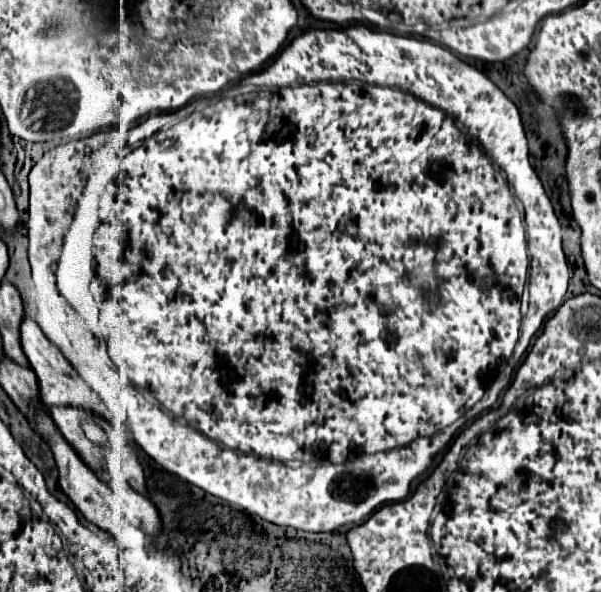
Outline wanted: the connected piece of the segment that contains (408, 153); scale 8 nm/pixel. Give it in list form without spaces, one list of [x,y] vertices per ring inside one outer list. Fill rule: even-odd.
[[[353,24],[353,26],[345,26],[345,28],[329,28],[329,30],[326,30],[326,29],[310,29],[310,30],[308,30],[308,31],[306,31],[306,32],[305,32],[305,34],[301,34],[301,36],[297,36],[297,38],[295,38],[295,40],[293,40],[293,42],[291,42],[291,44],[289,44],[289,46],[287,46],[287,48],[285,48],[285,50],[283,50],[283,52],[281,52],[281,56],[279,56],[279,58],[277,58],[277,60],[275,60],[275,62],[273,62],[273,64],[271,64],[271,66],[270,66],[270,63],[271,63],[271,62],[272,62],[272,58],[270,58],[270,59],[269,59],[269,66],[267,66],[267,68],[265,68],[265,64],[264,64],[264,65],[263,65],[263,66],[262,66],[262,67],[261,67],[261,68],[260,68],[260,67],[259,67],[259,69],[258,69],[258,70],[255,70],[255,71],[256,71],[256,72],[255,72],[255,71],[254,71],[254,70],[253,70],[253,72],[250,72],[250,73],[249,73],[249,74],[251,74],[251,76],[247,76],[247,78],[243,78],[243,76],[242,76],[242,77],[240,77],[240,80],[241,80],[241,84],[255,84],[255,86],[259,86],[259,88],[263,88],[263,92],[251,92],[251,94],[239,94],[239,96],[235,96],[235,98],[219,98],[219,100],[215,100],[215,102],[211,102],[211,100],[201,100],[201,99],[199,99],[199,98],[198,98],[198,97],[195,97],[195,98],[193,98],[193,100],[192,100],[192,101],[191,101],[191,102],[188,102],[188,103],[187,103],[187,104],[185,104],[185,106],[184,106],[184,108],[182,108],[182,107],[181,107],[181,110],[179,110],[179,109],[176,109],[176,110],[169,110],[169,111],[161,111],[161,112],[152,112],[152,113],[151,113],[151,114],[149,114],[149,116],[146,116],[146,119],[145,119],[145,120],[144,120],[144,121],[142,121],[142,122],[141,122],[141,123],[140,123],[140,124],[138,124],[138,123],[137,123],[137,120],[135,120],[135,122],[133,122],[133,124],[132,124],[132,122],[131,122],[131,124],[129,124],[129,122],[119,122],[119,124],[118,124],[118,125],[117,125],[117,126],[113,126],[113,127],[109,127],[109,128],[103,128],[103,130],[100,130],[100,131],[99,131],[99,132],[96,132],[96,133],[95,133],[95,134],[92,134],[92,135],[91,135],[91,136],[87,136],[87,138],[80,138],[80,139],[79,139],[79,140],[71,140],[71,141],[69,141],[69,142],[66,142],[66,143],[62,143],[62,144],[63,144],[63,146],[59,146],[59,145],[58,145],[58,146],[57,146],[57,143],[53,143],[53,141],[49,141],[49,142],[27,142],[27,141],[26,141],[26,143],[27,143],[27,148],[26,148],[26,155],[25,155],[25,161],[24,161],[24,165],[23,165],[23,168],[22,168],[22,170],[21,170],[21,171],[20,171],[20,173],[19,173],[19,175],[17,175],[17,177],[16,177],[16,179],[17,179],[17,182],[18,182],[18,183],[19,183],[19,185],[20,185],[20,188],[21,188],[21,195],[22,195],[22,196],[23,196],[23,197],[24,197],[24,198],[26,198],[26,199],[28,199],[28,197],[29,197],[29,242],[31,242],[31,240],[35,240],[35,254],[37,254],[37,252],[39,252],[39,256],[47,256],[47,258],[39,258],[39,260],[43,260],[43,262],[45,262],[45,264],[47,264],[47,266],[45,266],[45,268],[35,268],[35,270],[53,270],[53,264],[55,264],[55,262],[57,262],[57,258],[59,258],[59,248],[57,248],[57,228],[67,228],[67,226],[69,226],[69,224],[71,224],[71,212],[69,212],[69,202],[77,202],[77,198],[79,198],[79,196],[81,196],[81,190],[83,190],[83,186],[87,186],[87,182],[85,182],[85,178],[87,178],[87,180],[89,180],[89,176],[93,176],[93,172],[97,172],[97,174],[99,174],[99,176],[105,176],[105,188],[107,188],[107,184],[109,184],[109,182],[113,182],[113,180],[115,180],[115,184],[113,184],[113,194],[111,194],[111,206],[101,206],[101,208],[99,208],[99,218],[101,218],[101,224],[99,224],[99,228],[97,228],[97,230],[95,230],[95,274],[99,274],[99,280],[101,280],[101,282],[103,282],[103,286],[105,286],[105,290],[107,290],[107,294],[103,294],[103,296],[105,296],[105,300],[103,300],[103,302],[101,302],[101,304],[99,304],[99,310],[101,310],[101,314],[99,314],[99,322],[101,322],[101,332],[103,332],[103,336],[105,336],[105,340],[107,340],[107,346],[109,346],[109,356],[111,356],[111,360],[113,360],[113,362],[115,362],[115,366],[117,366],[117,368],[119,368],[119,376],[121,376],[121,380],[125,380],[125,382],[129,382],[129,384],[133,384],[133,392],[129,392],[129,396],[133,396],[133,400],[125,400],[125,408],[127,408],[127,418],[129,418],[129,424],[131,424],[131,432],[133,432],[133,438],[135,438],[135,440],[137,440],[137,444],[139,444],[139,446],[141,446],[141,448],[143,448],[143,450],[145,450],[145,452],[147,452],[147,454],[149,454],[149,456],[151,456],[151,458],[153,458],[153,460],[155,460],[155,462],[157,462],[157,464],[161,464],[161,466],[163,466],[163,468],[165,468],[165,470],[169,470],[169,472],[171,472],[171,474],[175,474],[175,476],[179,476],[179,478],[183,478],[183,480],[187,480],[187,482],[189,482],[189,483],[190,483],[190,484],[193,484],[193,485],[195,485],[195,486],[199,486],[199,488],[203,488],[203,490],[205,490],[205,492],[209,492],[209,494],[213,494],[213,496],[219,496],[219,498],[223,498],[223,500],[225,500],[225,502],[229,502],[229,504],[233,504],[233,506],[239,506],[239,508],[243,508],[243,510],[247,510],[247,512],[249,512],[249,514],[255,514],[255,516],[259,516],[259,518],[263,518],[263,520],[267,520],[267,522],[273,522],[273,524],[279,524],[279,526],[291,526],[291,528],[297,528],[297,530],[305,530],[305,532],[333,532],[333,530],[335,530],[335,528],[339,528],[339,526],[343,526],[343,524],[361,524],[361,522],[365,522],[365,520],[367,520],[367,518],[369,518],[369,516],[371,516],[371,514],[373,514],[373,512],[375,512],[375,510],[377,510],[377,508],[379,508],[379,506],[383,506],[383,504],[387,504],[387,502],[397,502],[397,500],[405,500],[405,498],[407,498],[407,494],[409,494],[409,488],[411,488],[411,482],[413,482],[413,480],[415,480],[415,478],[419,478],[419,476],[421,476],[421,474],[425,474],[425,472],[427,472],[427,470],[429,470],[429,466],[431,466],[431,462],[433,462],[433,456],[435,456],[435,454],[437,454],[437,452],[439,452],[439,450],[443,450],[443,448],[445,448],[445,446],[447,446],[447,444],[449,444],[449,442],[451,442],[451,438],[454,438],[454,437],[455,437],[455,436],[456,436],[456,434],[457,434],[457,433],[458,433],[458,430],[460,430],[460,429],[462,429],[462,428],[464,428],[464,427],[465,427],[465,426],[466,426],[466,424],[467,424],[467,423],[468,423],[468,422],[470,422],[470,421],[471,421],[471,420],[474,420],[474,419],[476,419],[476,418],[477,418],[477,417],[478,417],[478,416],[479,416],[479,415],[481,415],[481,414],[482,414],[482,413],[483,413],[483,412],[485,412],[485,411],[487,411],[487,410],[490,410],[490,409],[492,409],[492,408],[493,408],[493,407],[494,407],[494,405],[496,405],[496,403],[497,403],[497,401],[498,401],[498,399],[499,399],[499,396],[500,396],[500,394],[501,394],[501,393],[502,393],[502,390],[504,390],[504,389],[505,389],[505,388],[506,388],[506,387],[507,387],[507,385],[508,385],[508,384],[509,384],[509,382],[511,382],[511,374],[513,374],[513,370],[515,370],[515,366],[517,366],[517,364],[519,364],[519,360],[521,360],[521,356],[523,356],[523,354],[525,354],[525,350],[527,350],[527,346],[529,346],[529,344],[531,344],[531,338],[533,338],[533,336],[535,336],[535,334],[537,334],[537,330],[539,330],[539,328],[541,328],[541,326],[543,326],[543,322],[545,322],[545,320],[547,320],[547,318],[549,318],[549,316],[551,316],[551,314],[553,314],[553,312],[555,312],[555,310],[557,310],[557,308],[559,308],[559,306],[561,306],[561,304],[563,304],[563,302],[565,302],[565,294],[567,294],[567,284],[569,284],[569,266],[567,266],[567,258],[565,258],[565,252],[563,252],[563,240],[561,240],[561,224],[559,224],[559,220],[557,220],[557,216],[555,216],[555,210],[553,210],[553,206],[551,206],[551,200],[549,200],[549,198],[547,198],[547,194],[545,194],[545,190],[543,190],[543,186],[541,186],[541,180],[539,180],[539,178],[537,178],[537,174],[535,174],[535,170],[533,170],[533,166],[531,166],[531,164],[529,164],[529,148],[527,148],[527,138],[525,138],[525,130],[523,130],[523,122],[521,122],[521,116],[519,116],[519,110],[517,110],[517,106],[515,106],[515,104],[513,104],[513,102],[511,102],[511,100],[509,100],[509,98],[507,98],[507,96],[505,96],[505,94],[503,94],[503,92],[501,92],[501,90],[499,90],[499,88],[497,88],[497,86],[495,86],[495,84],[493,84],[493,82],[491,82],[491,80],[489,80],[489,78],[487,78],[487,76],[485,76],[485,74],[483,74],[483,72],[479,72],[479,70],[477,70],[477,68],[475,68],[475,66],[471,66],[471,64],[467,64],[467,62],[463,62],[463,60],[459,60],[459,58],[457,58],[457,56],[453,56],[453,54],[451,54],[451,52],[449,52],[449,50],[445,50],[445,48],[441,48],[441,46],[437,46],[437,44],[433,44],[433,42],[429,42],[429,40],[419,40],[419,38],[413,38],[413,36],[399,36],[399,34],[391,34],[391,32],[383,32],[383,30],[371,30],[371,28],[367,28],[367,26],[363,26],[363,24]],[[447,116],[451,116],[451,118],[453,118],[453,120],[455,120],[455,122],[459,122],[459,124],[463,124],[463,126],[465,126],[465,128],[467,128],[467,130],[469,130],[469,134],[471,134],[471,136],[473,136],[473,138],[471,138],[471,136],[469,136],[469,134],[465,134],[465,132],[463,132],[463,130],[461,130],[461,128],[457,128],[457,124],[455,124],[455,122],[453,122],[453,120],[451,120],[451,118],[447,118]],[[102,152],[103,152],[103,154],[97,154],[97,156],[95,156],[95,158],[89,158],[89,176],[87,176],[87,168],[85,168],[85,170],[83,170],[83,168],[75,168],[75,166],[77,166],[77,164],[75,164],[75,160],[83,160],[83,158],[80,158],[80,157],[84,157],[84,155],[94,155],[94,153],[102,153]],[[381,180],[383,180],[383,182],[387,182],[387,186],[385,186],[385,188],[381,188]],[[528,283],[529,283],[529,310],[527,310],[527,314],[525,314],[525,316],[523,316],[523,322],[521,322],[521,320],[522,320],[522,316],[521,316],[521,312],[519,312],[519,308],[521,308],[521,296],[522,296],[522,294],[523,294],[523,291],[524,291],[524,288],[525,288],[525,287],[526,287],[526,286],[527,286],[527,285],[528,285]],[[505,360],[509,360],[509,362],[507,362],[507,366],[505,366],[505,370],[503,370],[503,372],[501,372],[501,384],[503,384],[503,386],[495,386],[495,384],[498,384],[498,383],[497,383],[497,382],[498,382],[498,380],[495,380],[495,383],[493,383],[493,384],[492,384],[492,385],[490,385],[490,386],[489,386],[489,384],[491,384],[491,382],[493,382],[493,374],[497,374],[497,368],[499,368],[499,364],[501,364],[501,362],[505,362]],[[135,386],[139,386],[139,388],[145,388],[145,390],[149,390],[149,392],[151,392],[151,394],[153,394],[153,396],[155,396],[155,400],[157,400],[157,402],[147,402],[147,400],[145,400],[145,398],[143,398],[143,396],[139,396],[139,394],[137,394],[137,388],[135,388]],[[293,460],[295,460],[295,462],[299,462],[299,460],[301,460],[301,464],[299,464],[299,466],[289,466],[289,464],[287,464],[287,462],[293,462]]]

